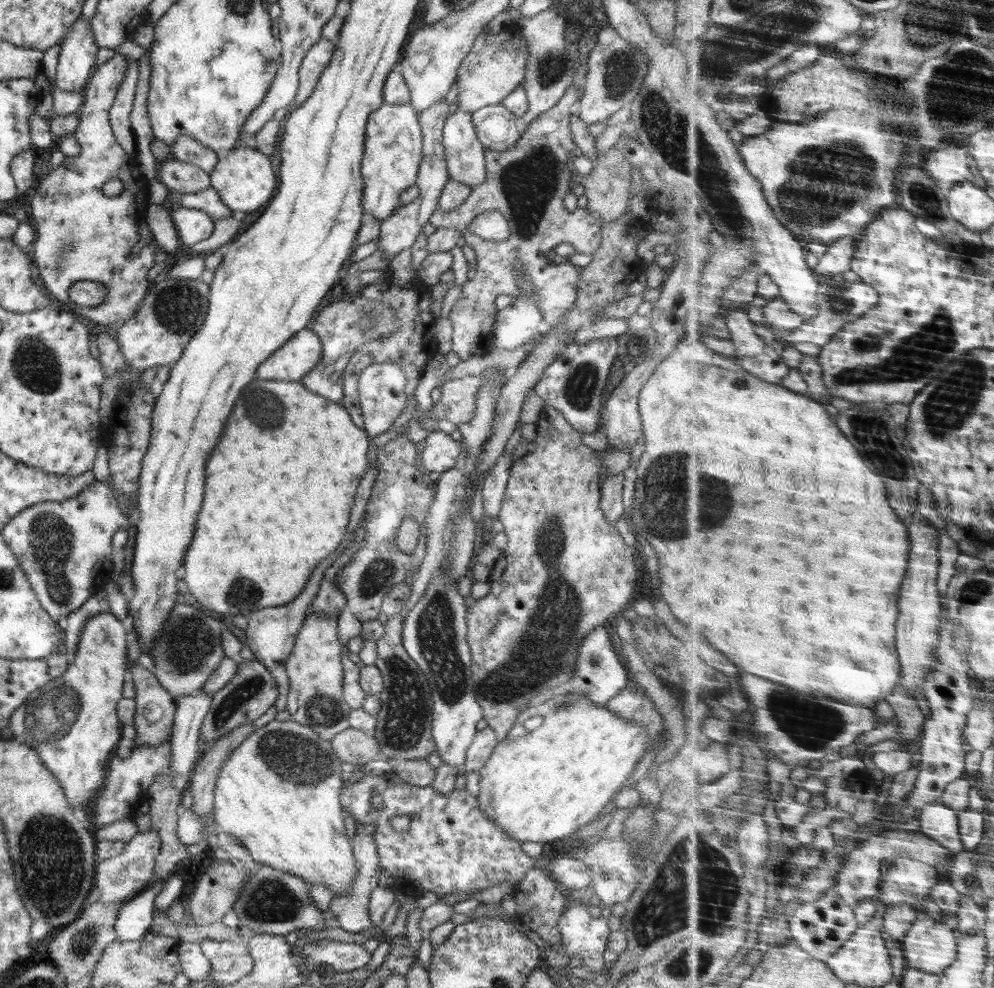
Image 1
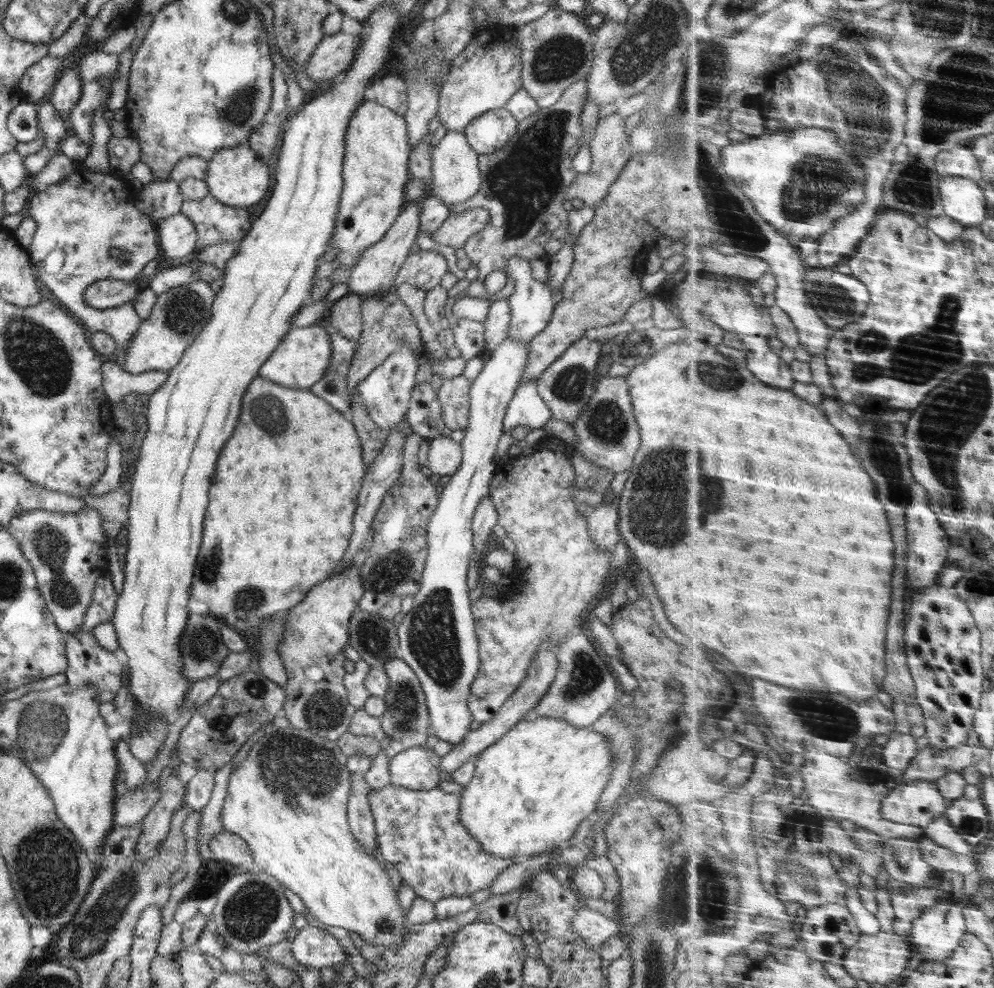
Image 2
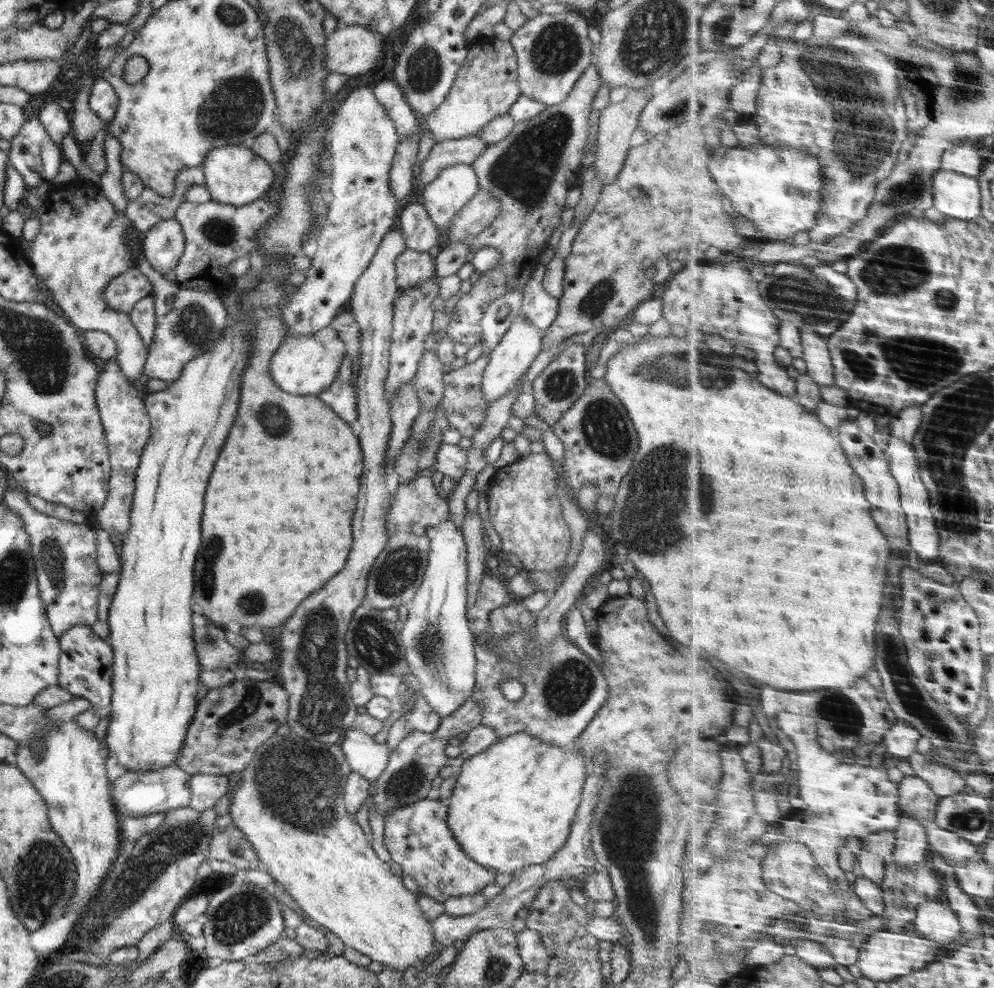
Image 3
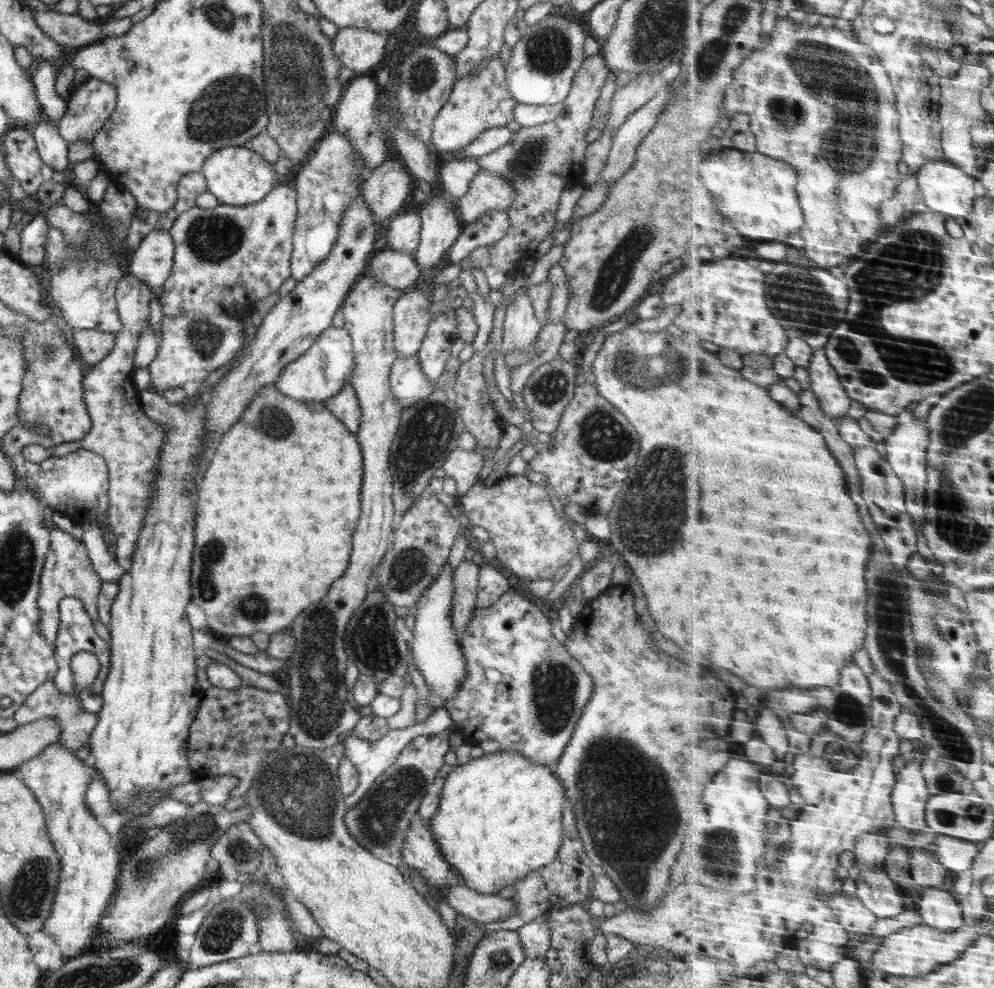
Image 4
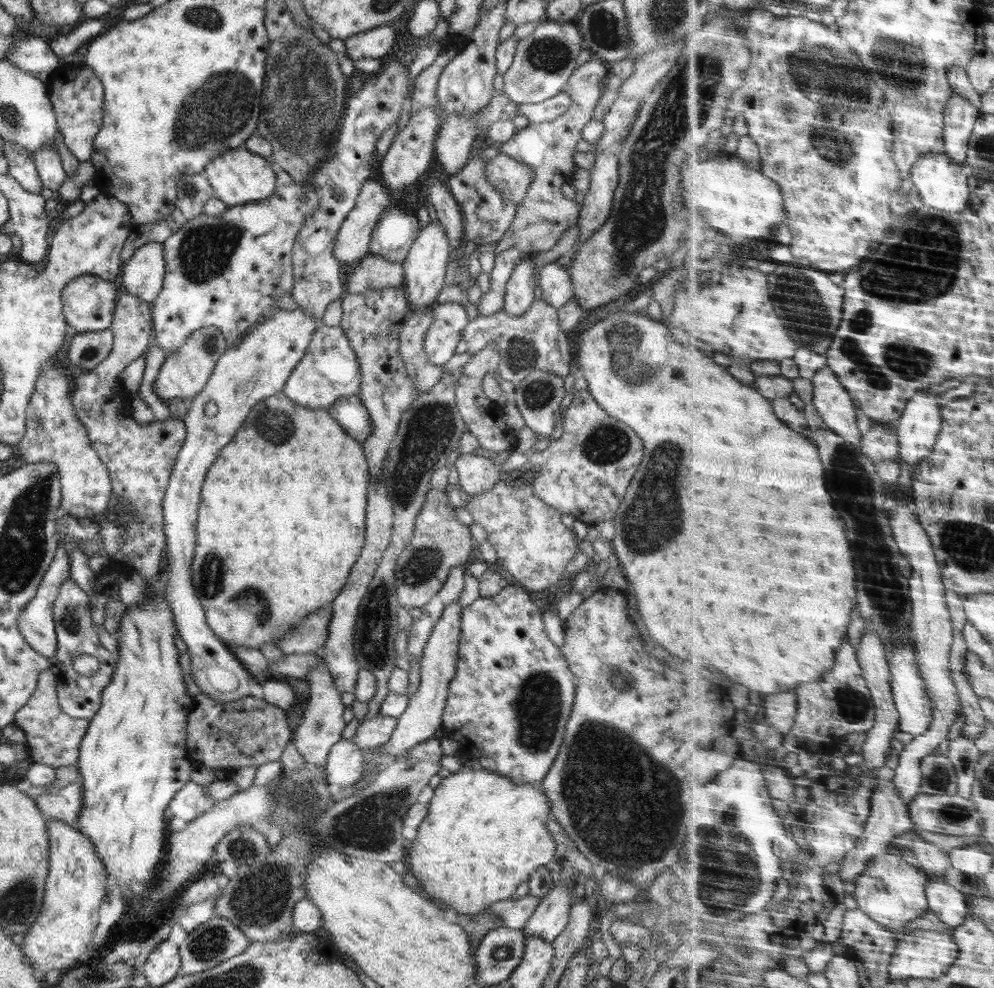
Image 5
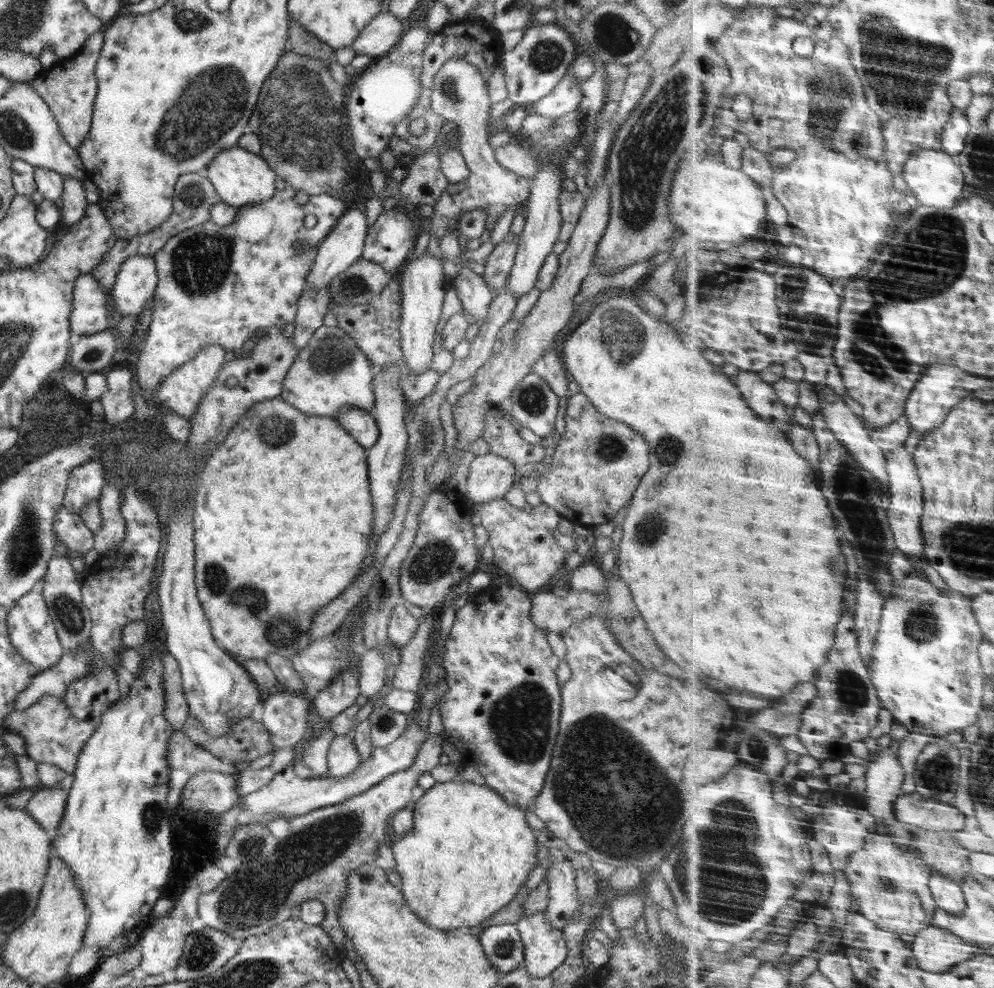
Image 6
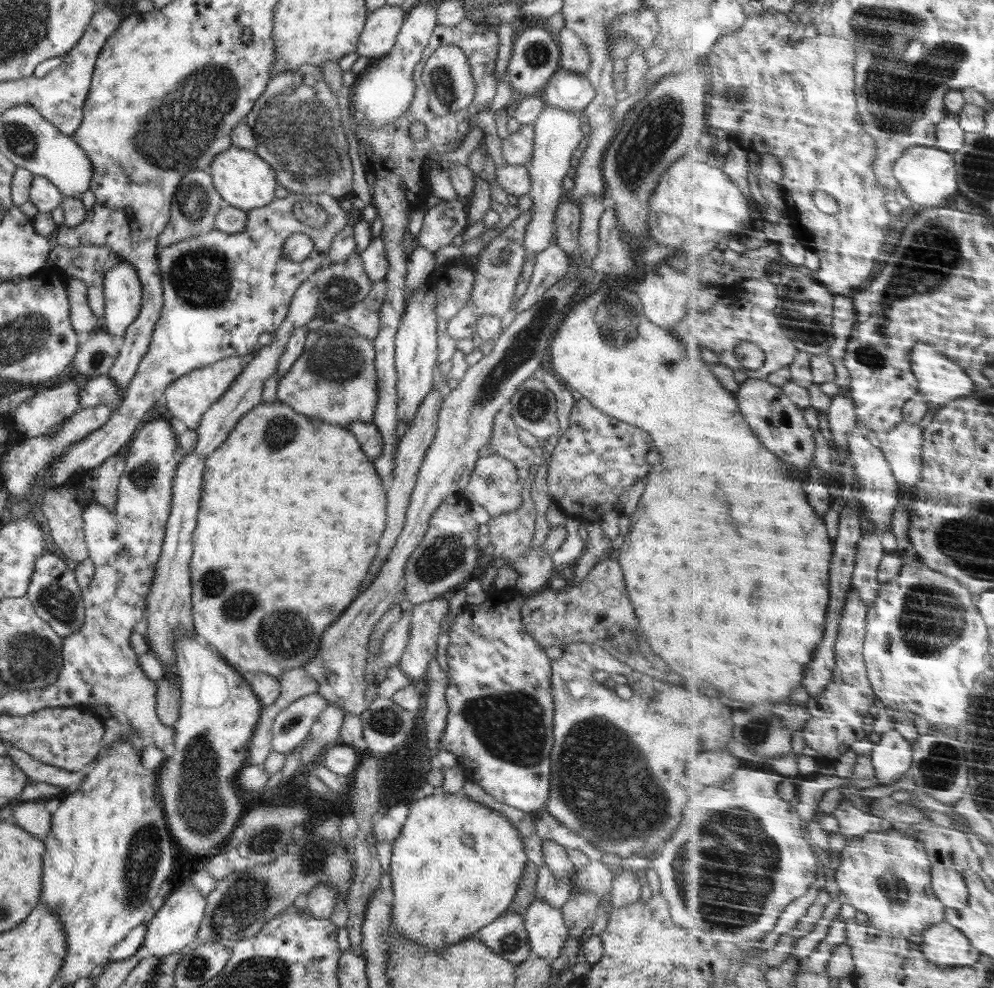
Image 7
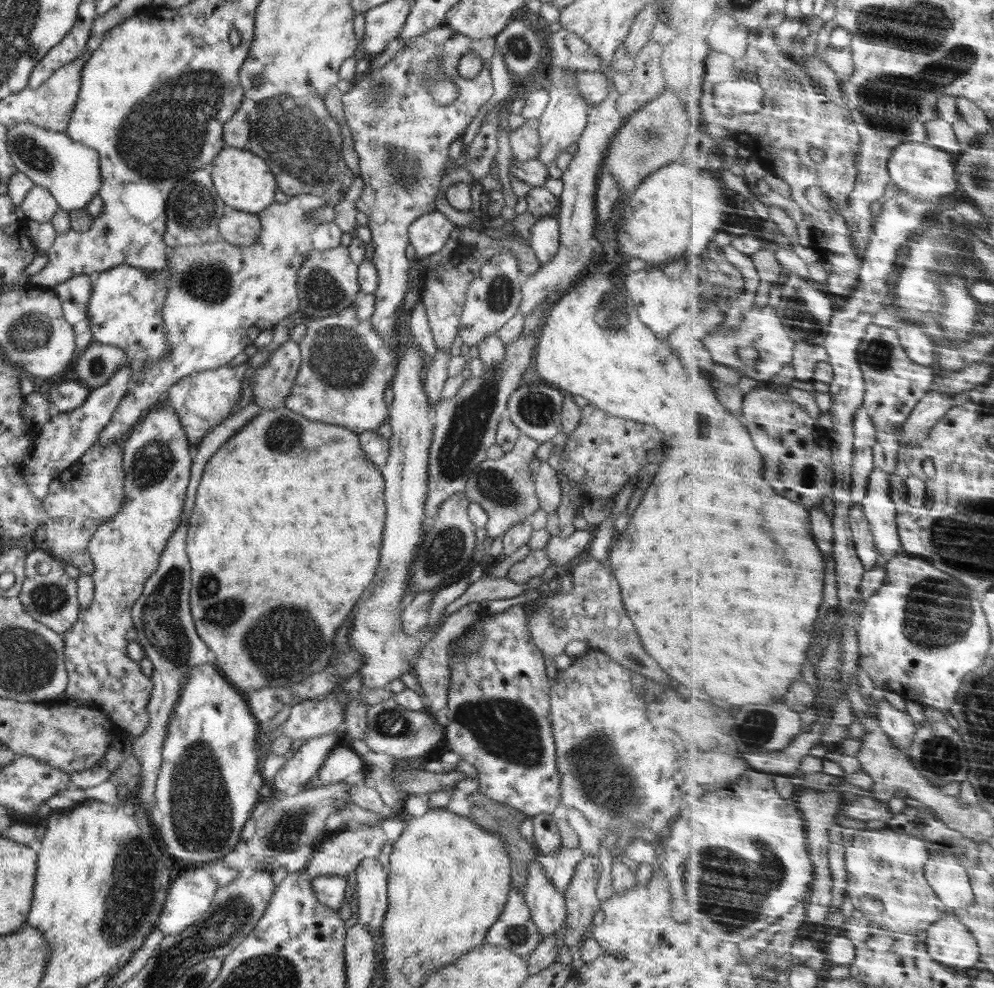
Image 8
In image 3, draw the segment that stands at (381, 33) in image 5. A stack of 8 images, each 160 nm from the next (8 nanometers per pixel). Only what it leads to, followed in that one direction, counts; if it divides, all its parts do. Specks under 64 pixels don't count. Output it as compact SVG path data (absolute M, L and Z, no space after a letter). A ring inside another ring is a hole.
M339 25L326 39L327 71L360 76L373 70L382 55L381 38L366 27Z

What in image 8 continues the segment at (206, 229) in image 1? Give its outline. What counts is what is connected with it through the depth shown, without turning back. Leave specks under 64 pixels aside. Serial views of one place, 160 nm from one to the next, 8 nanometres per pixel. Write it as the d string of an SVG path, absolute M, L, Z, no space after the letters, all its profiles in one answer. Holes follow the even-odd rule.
M120 265L99 272L98 280L94 288L91 288L92 295L87 307L87 319L89 318L93 342L121 348L126 355L125 362L129 362L134 370L142 369L150 360L159 360L167 356L171 348L164 330L162 311L168 287L166 270L150 274L147 270L138 269L135 266Z

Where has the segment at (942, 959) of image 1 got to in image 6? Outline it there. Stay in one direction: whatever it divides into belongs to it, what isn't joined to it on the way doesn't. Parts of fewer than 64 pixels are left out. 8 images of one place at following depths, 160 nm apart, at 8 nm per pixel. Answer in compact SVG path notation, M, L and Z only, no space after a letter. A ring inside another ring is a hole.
M934 872L932 890L934 890L938 906L944 908L944 910L960 914L960 912L965 912L966 908L968 908L962 884L956 882L956 880L952 880L952 877L940 872Z

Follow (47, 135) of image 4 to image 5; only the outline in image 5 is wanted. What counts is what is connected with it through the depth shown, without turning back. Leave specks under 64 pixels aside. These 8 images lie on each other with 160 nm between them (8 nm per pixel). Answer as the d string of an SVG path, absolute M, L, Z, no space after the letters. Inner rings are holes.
M45 144L43 148L34 153L33 158L40 181L56 196L60 185L67 178L56 145Z

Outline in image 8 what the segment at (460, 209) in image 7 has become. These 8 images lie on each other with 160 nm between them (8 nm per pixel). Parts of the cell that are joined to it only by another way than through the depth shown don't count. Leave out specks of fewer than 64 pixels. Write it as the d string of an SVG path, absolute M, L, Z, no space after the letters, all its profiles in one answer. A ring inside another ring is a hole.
M435 210L432 213L419 216L412 222L410 230L408 230L409 244L414 247L416 257L425 257L442 250L456 229L457 226L450 222L445 215Z

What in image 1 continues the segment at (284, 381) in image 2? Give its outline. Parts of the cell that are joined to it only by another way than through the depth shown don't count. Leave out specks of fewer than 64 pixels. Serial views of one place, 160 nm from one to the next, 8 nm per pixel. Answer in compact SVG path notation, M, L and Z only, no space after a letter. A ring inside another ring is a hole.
M299 330L258 366L255 376L265 381L301 382L318 364L322 351L320 339L313 330Z

